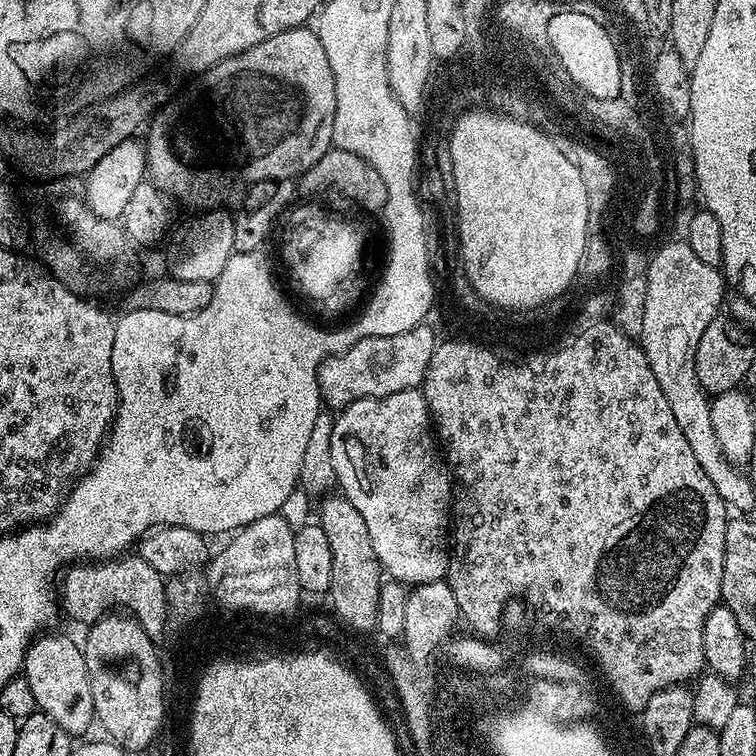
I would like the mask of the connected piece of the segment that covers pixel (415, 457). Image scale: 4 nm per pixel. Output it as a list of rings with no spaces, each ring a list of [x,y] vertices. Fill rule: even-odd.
[[[411,388],[410,390],[402,390],[398,394],[390,394],[389,396],[378,396],[370,400],[356,400],[355,402],[353,402],[353,404],[348,405],[347,408],[343,409],[343,411],[341,411],[339,415],[335,417],[334,426],[335,428],[333,429],[333,459],[338,484],[340,480],[341,486],[344,487],[341,488],[343,495],[347,496],[348,500],[356,507],[356,509],[358,510],[358,514],[362,514],[362,519],[366,522],[366,530],[370,530],[370,538],[374,542],[374,554],[378,554],[381,568],[384,569],[385,573],[387,573],[387,575],[391,577],[393,581],[399,582],[405,586],[429,584],[430,582],[434,582],[435,580],[444,580],[445,577],[448,576],[448,558],[450,555],[450,513],[453,511],[454,508],[454,484],[453,481],[450,479],[449,469],[446,467],[445,461],[442,459],[441,449],[440,452],[438,449],[436,449],[436,444],[438,445],[438,440],[437,437],[434,435],[434,420],[429,413],[428,403],[426,402],[423,391],[421,391],[420,388]]]

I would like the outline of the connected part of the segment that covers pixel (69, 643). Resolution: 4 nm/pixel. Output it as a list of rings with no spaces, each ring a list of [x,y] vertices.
[[[41,635],[32,641],[22,672],[30,682],[30,690],[34,690],[39,711],[58,722],[58,726],[62,726],[62,730],[66,730],[69,736],[79,738],[96,720],[90,670],[77,641],[75,644],[68,636],[48,635]]]

